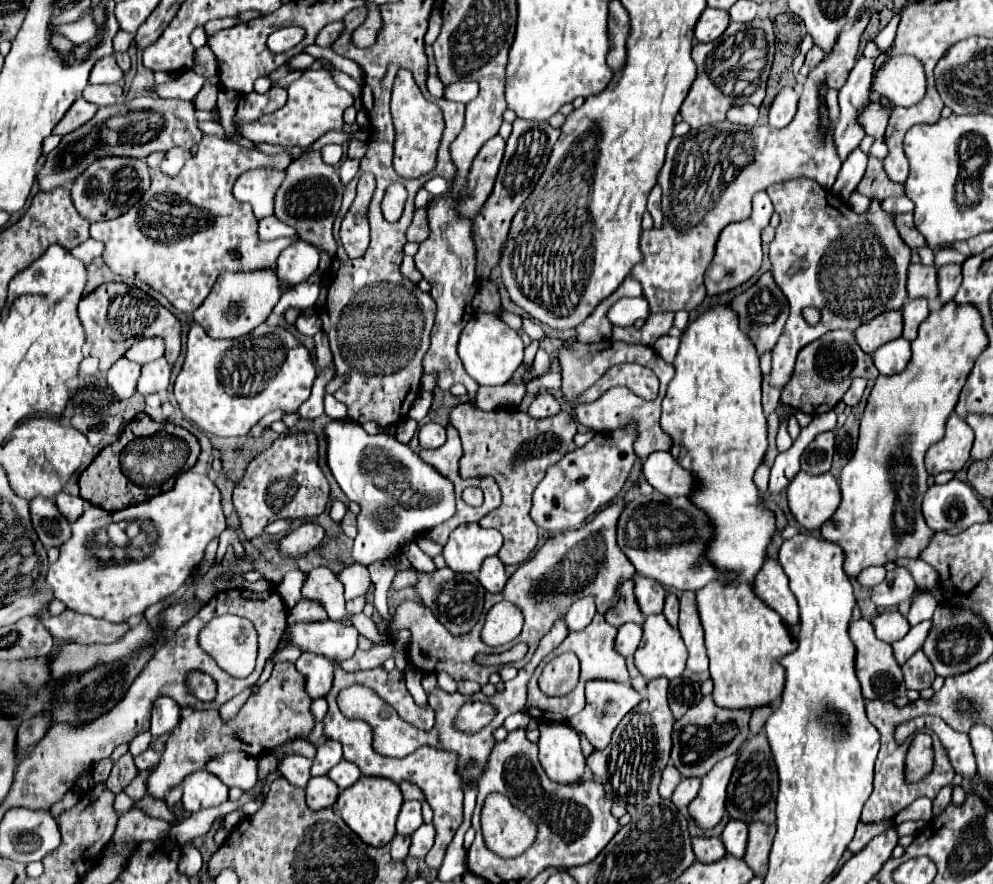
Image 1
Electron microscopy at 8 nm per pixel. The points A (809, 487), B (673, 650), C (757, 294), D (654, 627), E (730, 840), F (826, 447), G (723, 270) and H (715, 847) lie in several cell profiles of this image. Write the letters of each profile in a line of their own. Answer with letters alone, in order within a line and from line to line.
A
B D
C
E
F
G
H

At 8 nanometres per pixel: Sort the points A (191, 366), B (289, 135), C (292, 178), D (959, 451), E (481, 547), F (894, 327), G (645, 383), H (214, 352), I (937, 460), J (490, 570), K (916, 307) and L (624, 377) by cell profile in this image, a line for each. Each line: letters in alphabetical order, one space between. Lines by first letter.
A H
B
C
D I
E
F
G L
J
K

